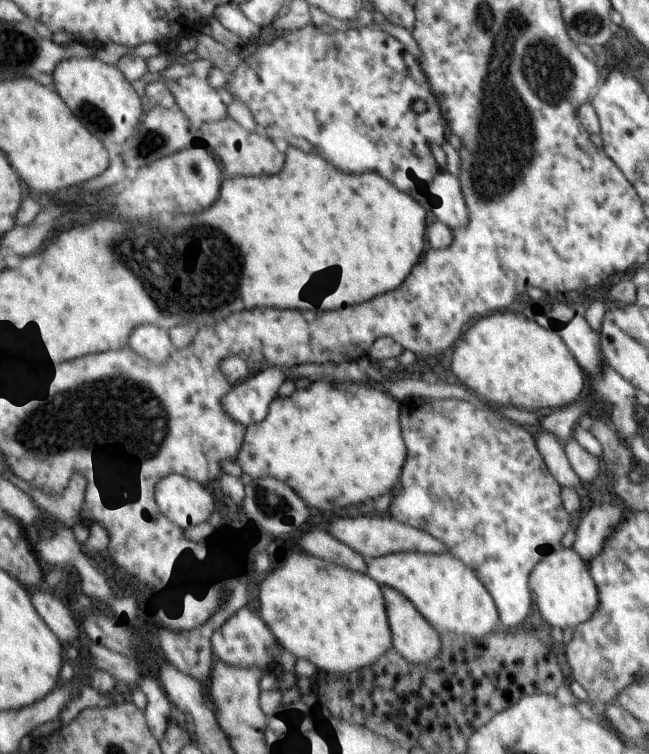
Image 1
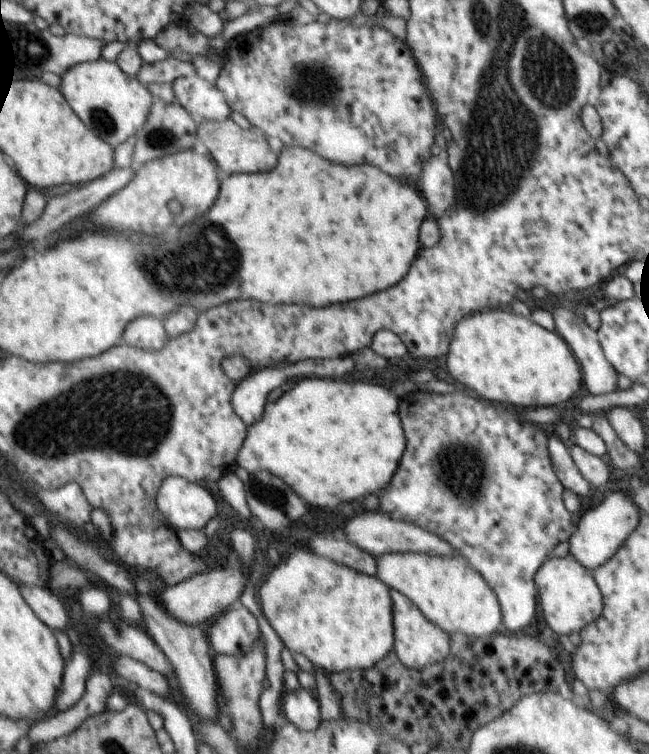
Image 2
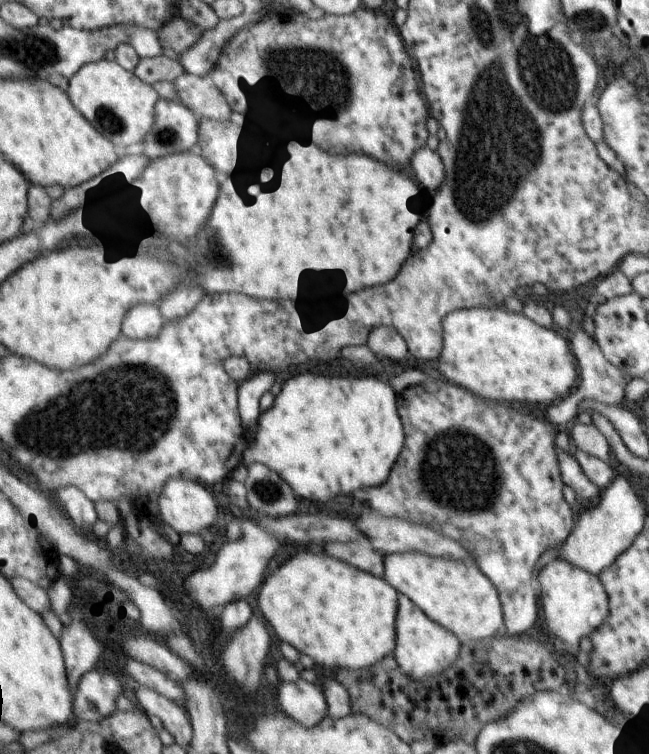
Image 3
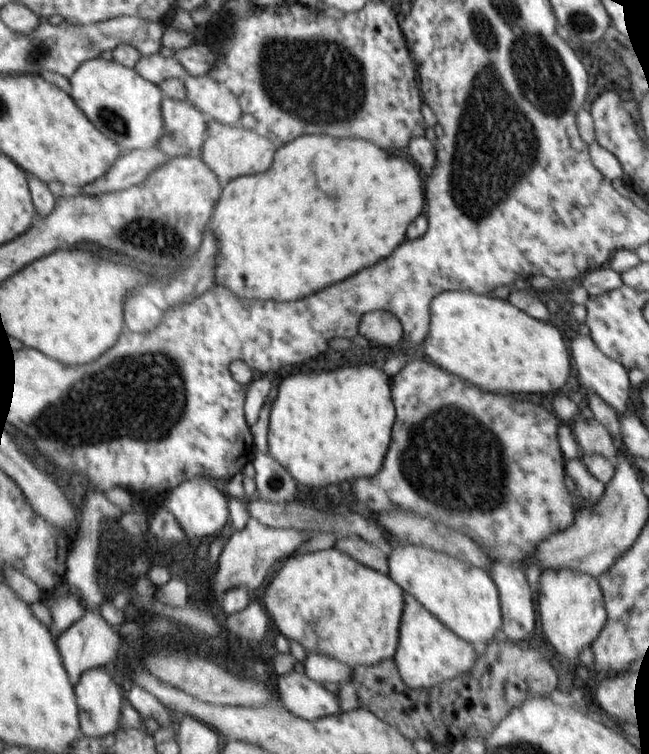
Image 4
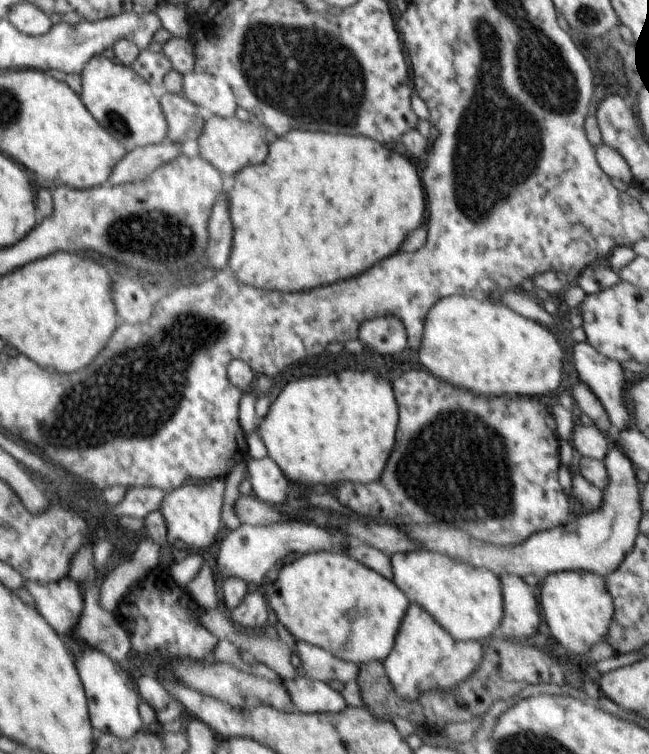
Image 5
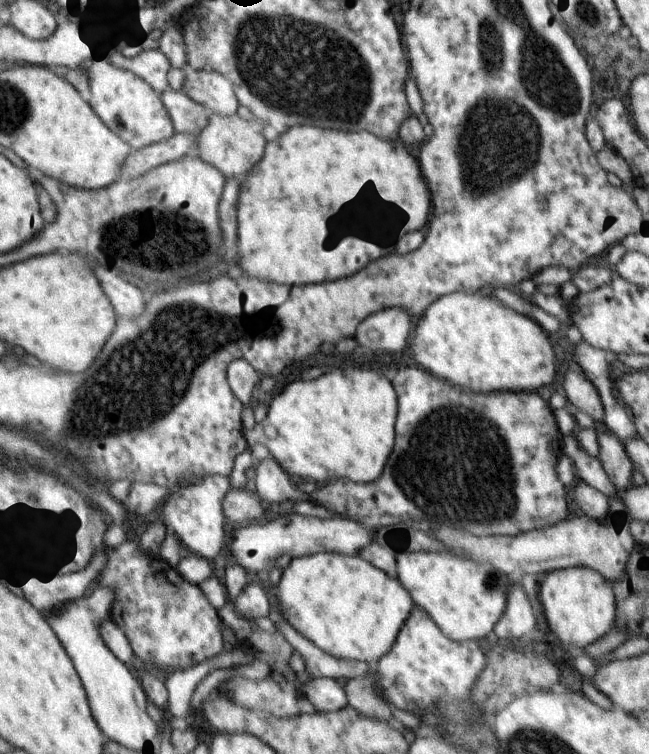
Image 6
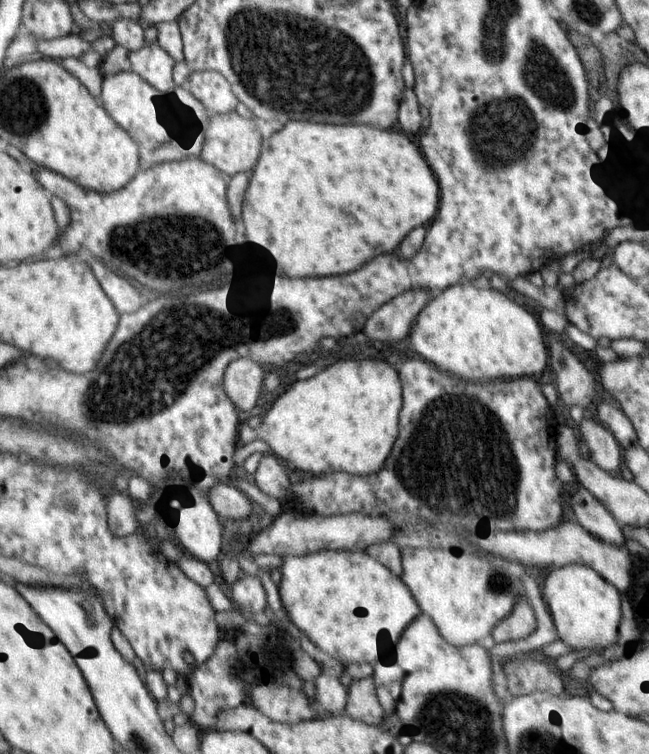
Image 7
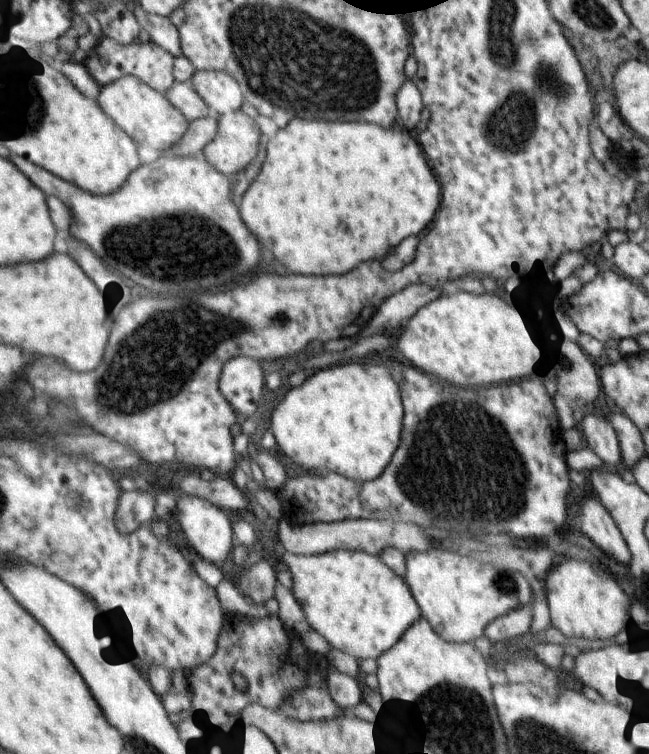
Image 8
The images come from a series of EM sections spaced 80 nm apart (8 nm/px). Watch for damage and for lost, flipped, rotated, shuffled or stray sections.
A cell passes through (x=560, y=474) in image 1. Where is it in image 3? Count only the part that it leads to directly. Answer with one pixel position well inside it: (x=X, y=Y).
(x=572, y=474)

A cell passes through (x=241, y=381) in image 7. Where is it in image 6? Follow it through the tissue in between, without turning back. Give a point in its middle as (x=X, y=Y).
(x=242, y=376)

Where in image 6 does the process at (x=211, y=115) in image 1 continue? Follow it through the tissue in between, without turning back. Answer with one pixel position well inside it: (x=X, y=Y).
(x=214, y=92)

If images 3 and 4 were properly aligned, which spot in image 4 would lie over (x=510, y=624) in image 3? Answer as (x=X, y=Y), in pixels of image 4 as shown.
(x=508, y=627)

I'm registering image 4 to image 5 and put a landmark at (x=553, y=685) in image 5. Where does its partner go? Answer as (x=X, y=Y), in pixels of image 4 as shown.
(x=547, y=691)

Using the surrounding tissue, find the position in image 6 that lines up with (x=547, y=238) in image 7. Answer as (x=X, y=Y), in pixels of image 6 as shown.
(x=548, y=244)

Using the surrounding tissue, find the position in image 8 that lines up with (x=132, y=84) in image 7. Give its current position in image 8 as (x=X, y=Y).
(x=127, y=85)

